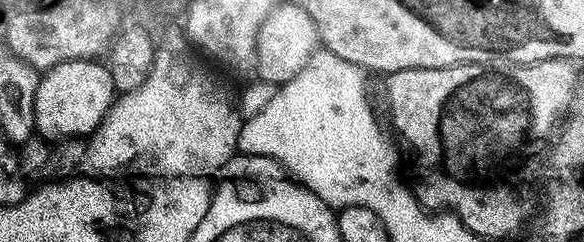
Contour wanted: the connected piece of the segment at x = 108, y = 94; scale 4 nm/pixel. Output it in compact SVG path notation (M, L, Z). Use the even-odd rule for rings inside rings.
M88 59L59 63L55 68L44 70L40 74L40 81L34 95L36 132L45 139L52 139L51 137L59 137L58 139L88 138L100 129L101 122L105 120L105 114L109 112L109 107L114 100L115 90L111 83L111 75L100 60Z

